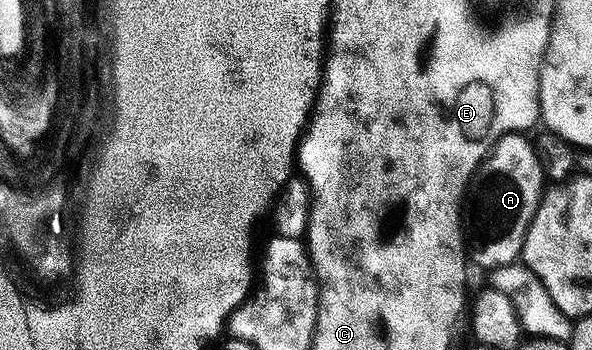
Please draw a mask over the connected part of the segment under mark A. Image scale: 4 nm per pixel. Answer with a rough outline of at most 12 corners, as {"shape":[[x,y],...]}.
{"shape":[[509,132],[473,171],[467,256],[520,257],[547,177],[533,140]]}

